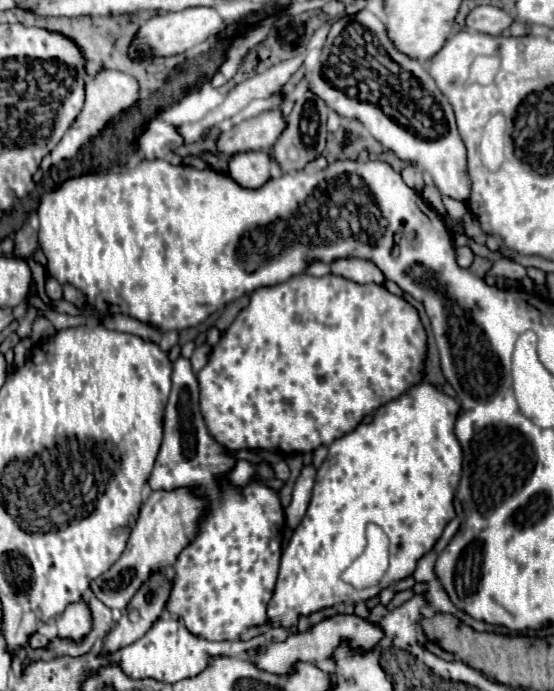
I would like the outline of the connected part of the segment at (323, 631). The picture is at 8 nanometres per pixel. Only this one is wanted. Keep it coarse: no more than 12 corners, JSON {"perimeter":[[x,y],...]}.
{"perimeter":[[334,616],[246,656],[272,674],[328,660],[348,642],[370,652],[384,638],[360,616]]}

